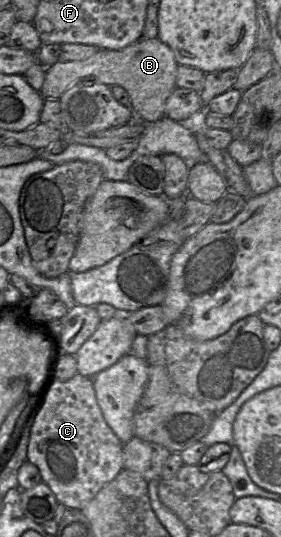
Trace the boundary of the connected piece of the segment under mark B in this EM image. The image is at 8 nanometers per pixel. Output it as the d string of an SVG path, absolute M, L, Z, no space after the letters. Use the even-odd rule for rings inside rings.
M141 38L119 50L98 50L91 57L79 61L58 61L45 68L45 80L39 93L45 99L59 99L72 85L80 81L94 81L107 86L123 87L131 100L131 109L140 122L152 123L165 115L165 102L177 87L178 63L168 45L160 39Z

